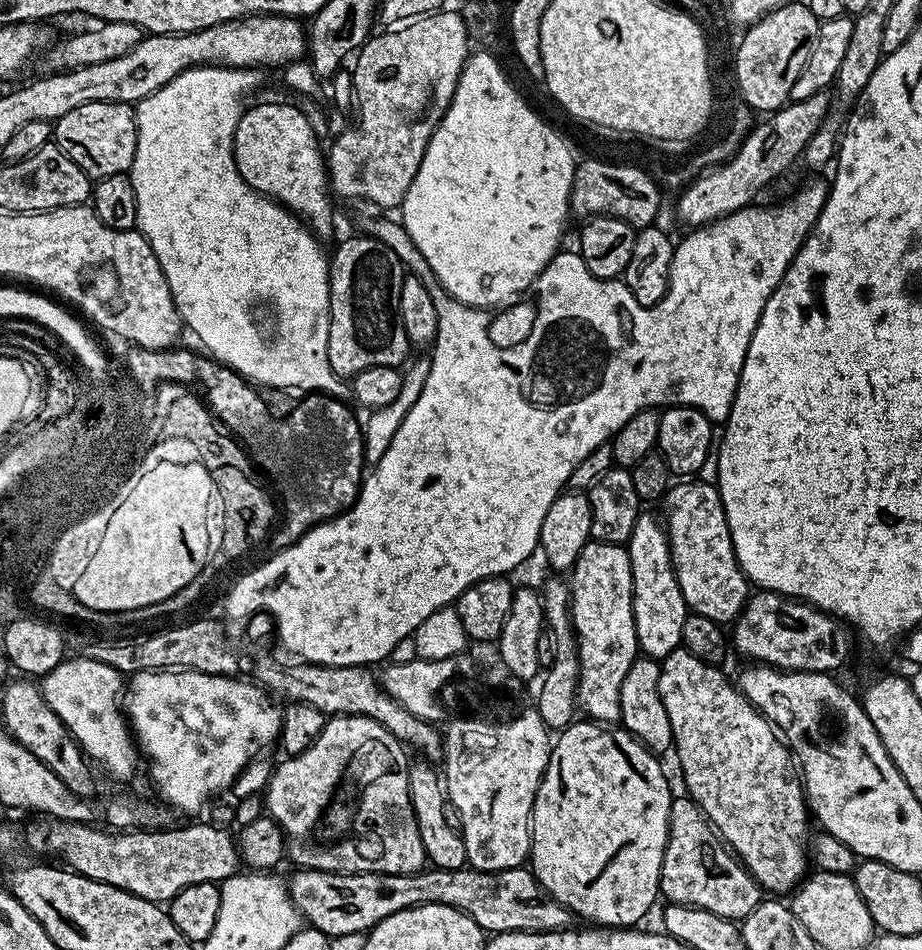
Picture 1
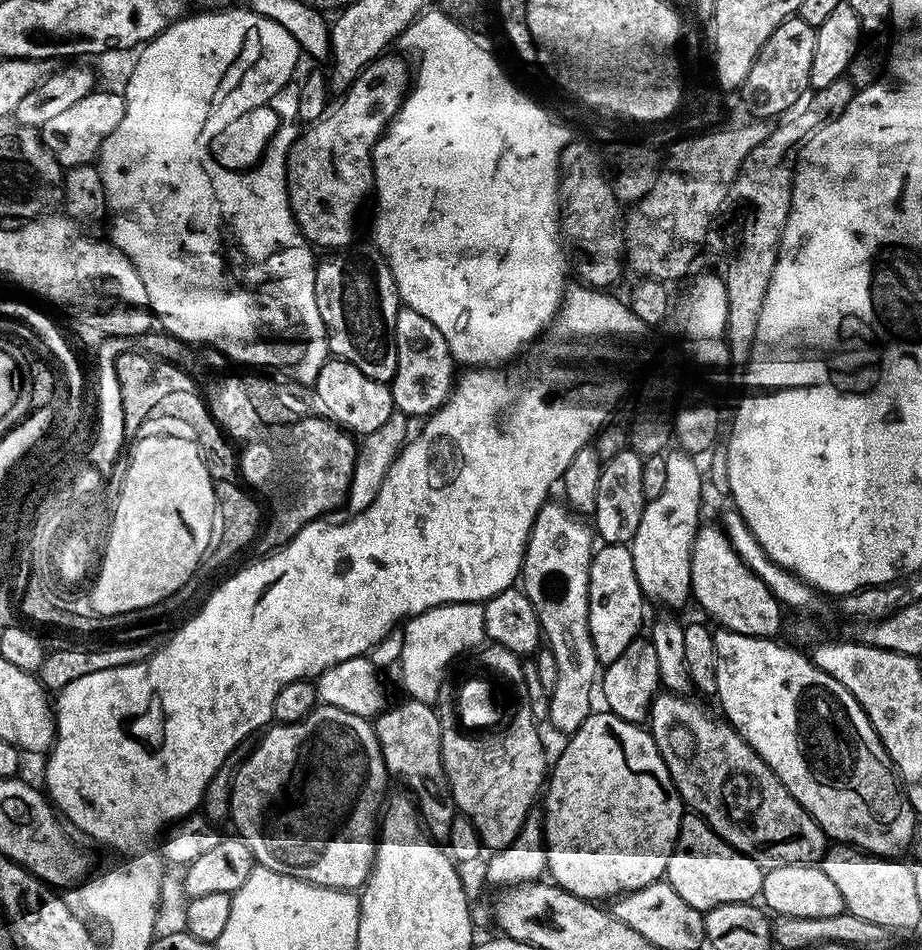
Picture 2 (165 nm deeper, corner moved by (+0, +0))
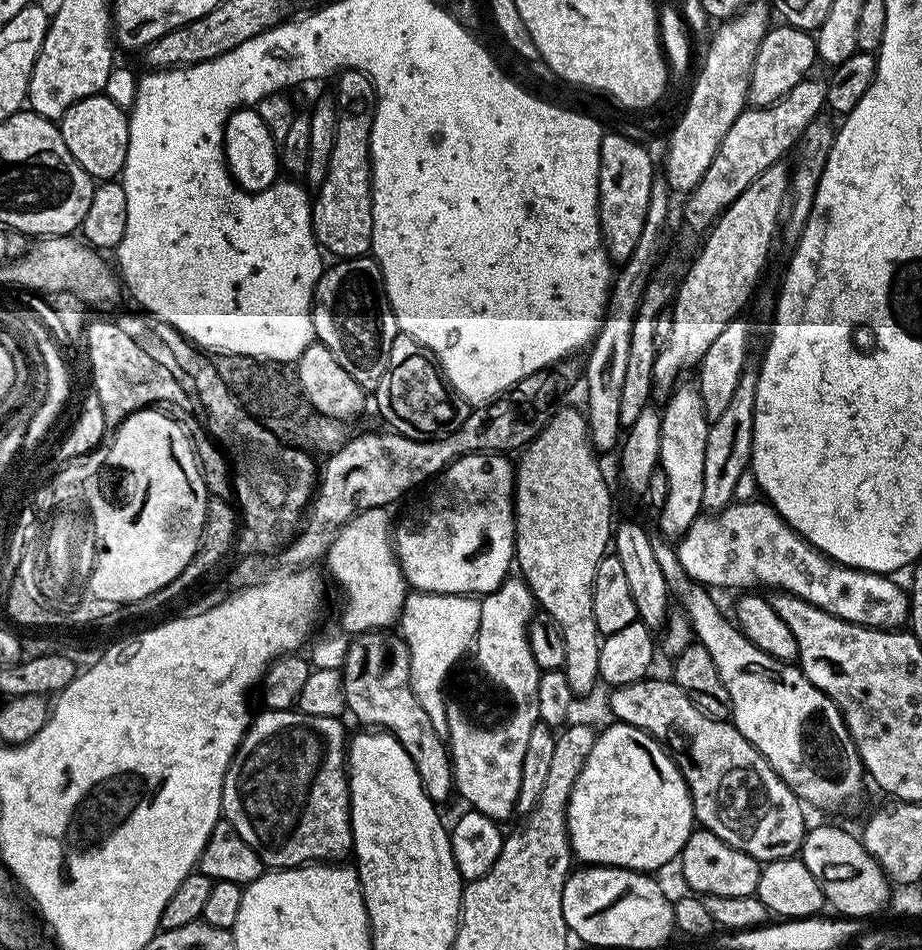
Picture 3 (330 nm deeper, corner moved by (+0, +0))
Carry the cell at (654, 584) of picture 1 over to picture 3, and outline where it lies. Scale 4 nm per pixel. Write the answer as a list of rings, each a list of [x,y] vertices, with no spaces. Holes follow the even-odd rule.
[[[677,383],[672,395],[662,408],[662,450],[659,468],[666,470],[666,482],[670,482],[670,494],[666,494],[666,506],[658,510],[658,525],[662,535],[679,538],[702,515],[702,462],[706,462],[706,434],[710,421],[706,418],[699,387],[695,383]]]

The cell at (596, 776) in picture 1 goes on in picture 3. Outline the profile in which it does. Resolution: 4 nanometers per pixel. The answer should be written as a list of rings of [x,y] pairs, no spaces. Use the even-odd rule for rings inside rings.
[[[612,722],[609,728],[600,728],[594,750],[586,758],[586,766],[582,766],[582,774],[578,774],[578,782],[574,782],[574,790],[570,790],[570,802],[568,803],[568,841],[572,847],[572,855],[581,865],[595,866],[601,864],[607,868],[628,868],[632,872],[645,874],[655,873],[655,868],[664,868],[668,863],[679,857],[681,850],[686,846],[690,834],[694,831],[694,817],[692,814],[692,795],[688,793],[688,783],[680,772],[680,767],[666,751],[665,745],[657,742],[653,736],[638,730],[629,724]]]

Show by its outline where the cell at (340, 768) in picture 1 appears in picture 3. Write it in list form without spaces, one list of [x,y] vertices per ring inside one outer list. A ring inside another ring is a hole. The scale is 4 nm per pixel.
[[[264,710],[261,716],[251,721],[248,732],[242,742],[236,747],[234,758],[224,775],[224,799],[222,801],[222,816],[254,846],[258,858],[269,869],[299,868],[301,864],[315,864],[317,862],[340,862],[344,855],[352,852],[352,803],[348,793],[348,765],[346,763],[346,735],[344,736],[344,720],[334,716],[319,716],[306,714],[299,710]]]

